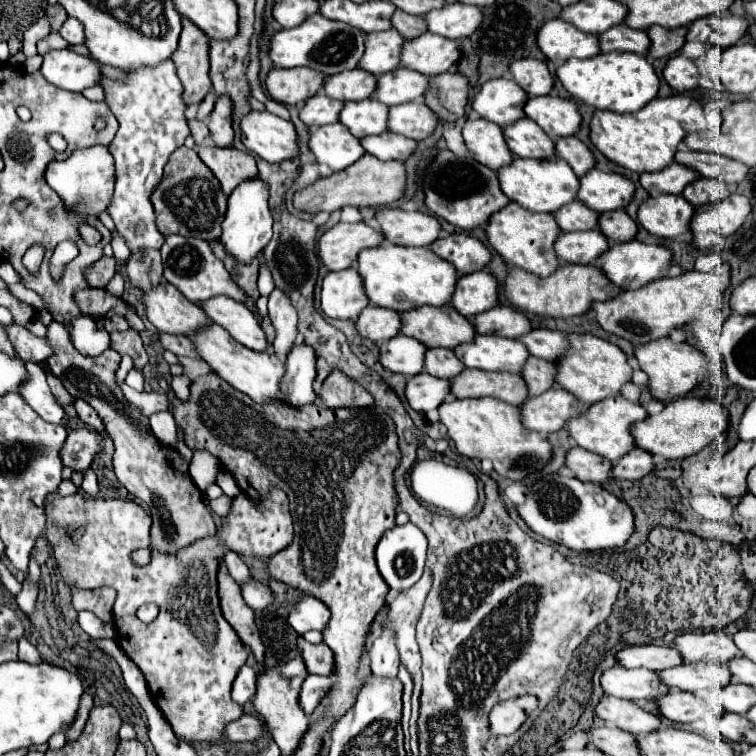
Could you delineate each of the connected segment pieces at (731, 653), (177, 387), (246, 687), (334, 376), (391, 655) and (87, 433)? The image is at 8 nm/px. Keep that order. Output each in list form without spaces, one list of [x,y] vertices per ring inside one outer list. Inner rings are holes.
[[[722,630],[676,634],[672,648],[678,650],[684,662],[728,662],[738,654],[738,648],[734,646],[732,638]]]
[[[182,374],[182,376],[174,376],[172,378],[172,390],[174,390],[174,394],[178,396],[178,398],[186,398],[190,392],[188,392],[188,388],[190,388],[190,384],[192,384],[192,380],[186,376],[186,374]]]
[[[242,666],[232,686],[232,700],[244,706],[254,694],[256,694],[256,670],[250,666]]]
[[[334,370],[322,384],[322,402],[326,408],[370,408],[374,406],[374,398],[362,390],[356,382],[350,382],[350,378],[338,374]]]
[[[384,630],[382,636],[374,638],[368,654],[372,660],[372,674],[374,676],[396,678],[400,658],[398,658],[398,650],[394,646],[394,634],[390,634],[390,630]]]
[[[70,428],[66,442],[60,450],[62,466],[70,466],[76,472],[84,472],[94,460],[94,456],[102,450],[100,440],[102,440],[100,434],[94,430],[86,430],[86,428],[72,430]]]

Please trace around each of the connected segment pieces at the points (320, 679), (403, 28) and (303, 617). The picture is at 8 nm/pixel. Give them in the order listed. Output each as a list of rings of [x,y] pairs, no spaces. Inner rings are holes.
[[[312,674],[306,676],[302,690],[300,690],[300,706],[306,712],[306,716],[310,716],[314,712],[314,708],[320,704],[326,688],[330,688],[328,676],[312,676]]]
[[[396,10],[392,14],[392,28],[396,28],[406,40],[418,38],[420,34],[426,32],[426,24],[422,22],[422,16],[410,16],[402,10]]]
[[[314,596],[300,598],[288,614],[288,622],[298,634],[304,634],[308,630],[324,630],[328,618],[330,610]]]

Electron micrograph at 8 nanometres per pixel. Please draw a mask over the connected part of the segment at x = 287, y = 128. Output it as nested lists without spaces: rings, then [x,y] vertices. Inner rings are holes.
[[[250,110],[242,122],[242,144],[268,162],[282,162],[298,156],[298,136],[292,122],[272,112]]]

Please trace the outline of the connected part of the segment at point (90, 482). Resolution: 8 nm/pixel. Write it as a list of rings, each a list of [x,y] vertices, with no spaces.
[[[86,470],[86,472],[84,472],[84,480],[82,480],[80,490],[82,490],[88,498],[94,498],[94,496],[98,494],[98,482],[96,482],[94,470]]]

